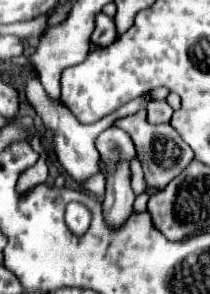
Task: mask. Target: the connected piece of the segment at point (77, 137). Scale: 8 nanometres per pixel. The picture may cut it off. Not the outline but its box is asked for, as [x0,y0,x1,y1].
[26,78,148,182]

